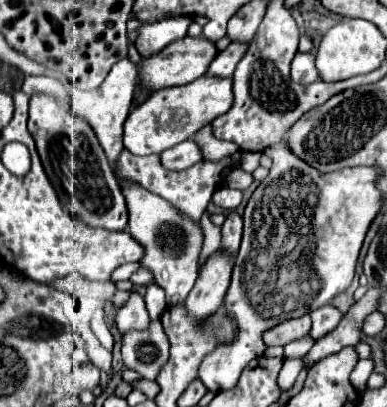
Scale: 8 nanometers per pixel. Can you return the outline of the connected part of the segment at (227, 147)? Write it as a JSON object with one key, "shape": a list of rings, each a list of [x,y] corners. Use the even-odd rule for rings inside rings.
{"shape":[[[211,125],[201,127],[201,129],[193,135],[193,141],[199,145],[205,161],[219,161],[219,159],[229,157],[229,155],[233,155],[235,151],[239,151],[239,147],[237,147],[235,143],[215,139],[215,137],[213,137],[213,131],[211,131]]]}

